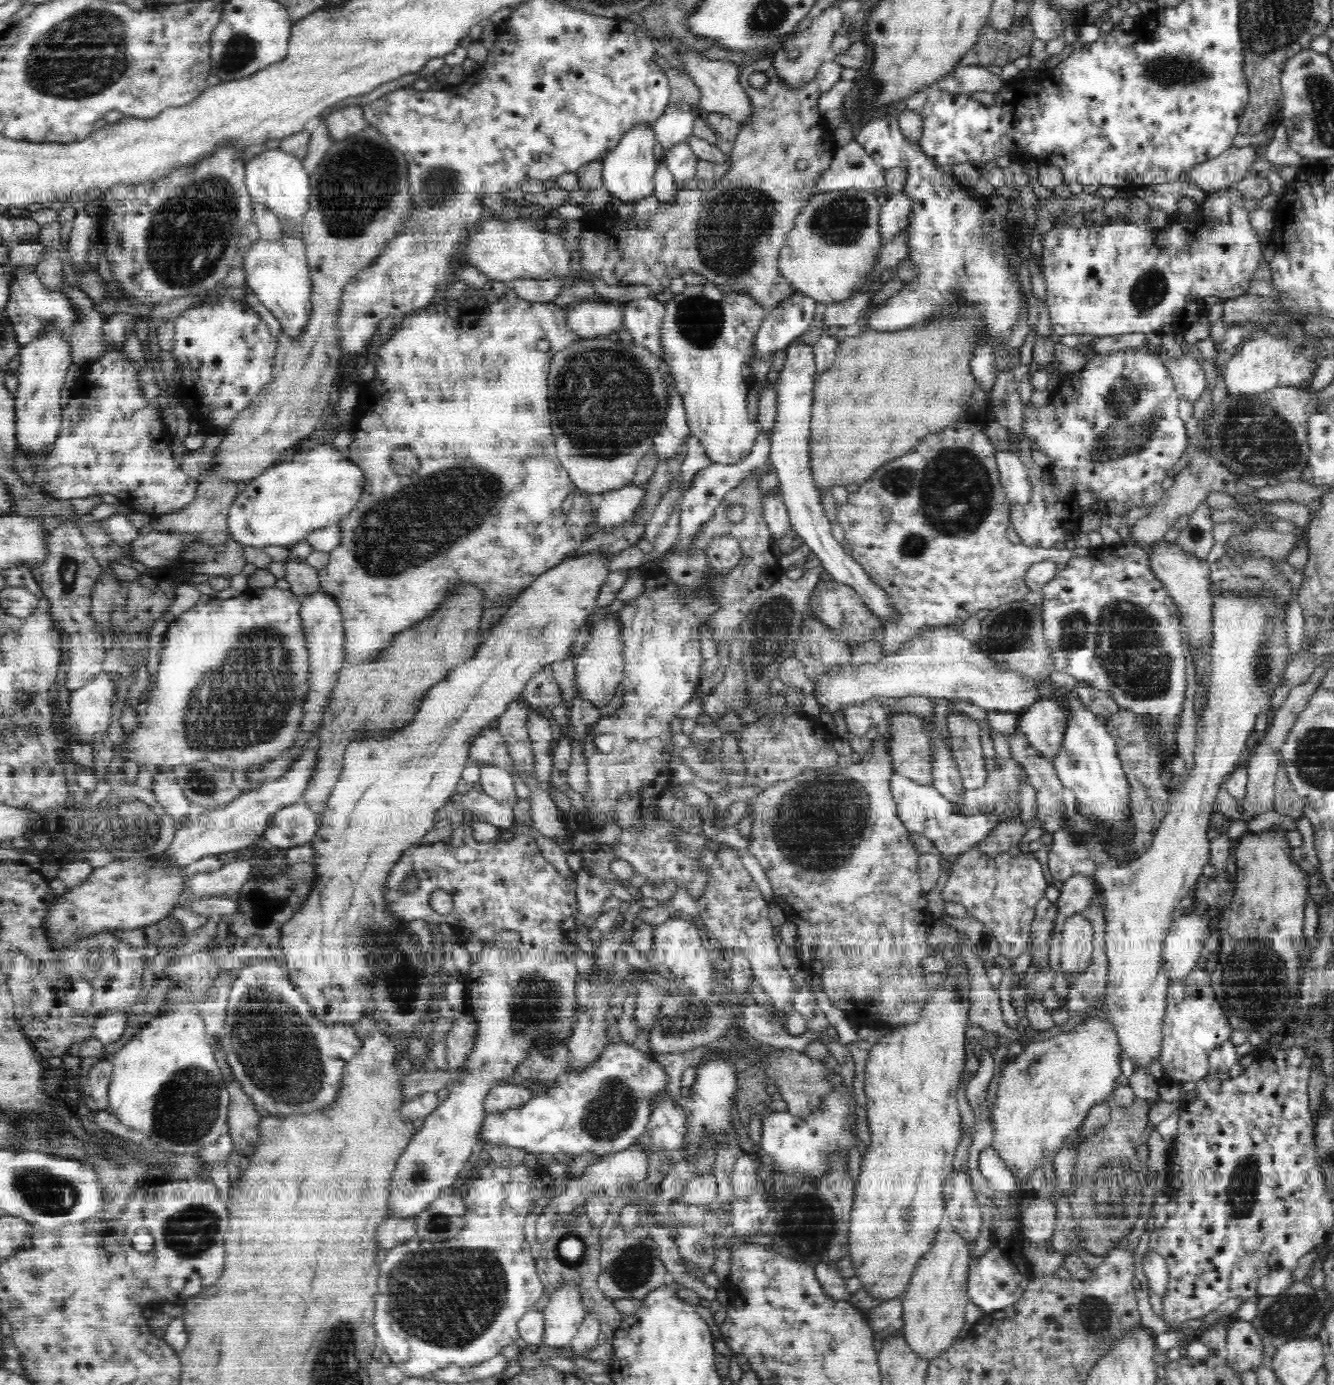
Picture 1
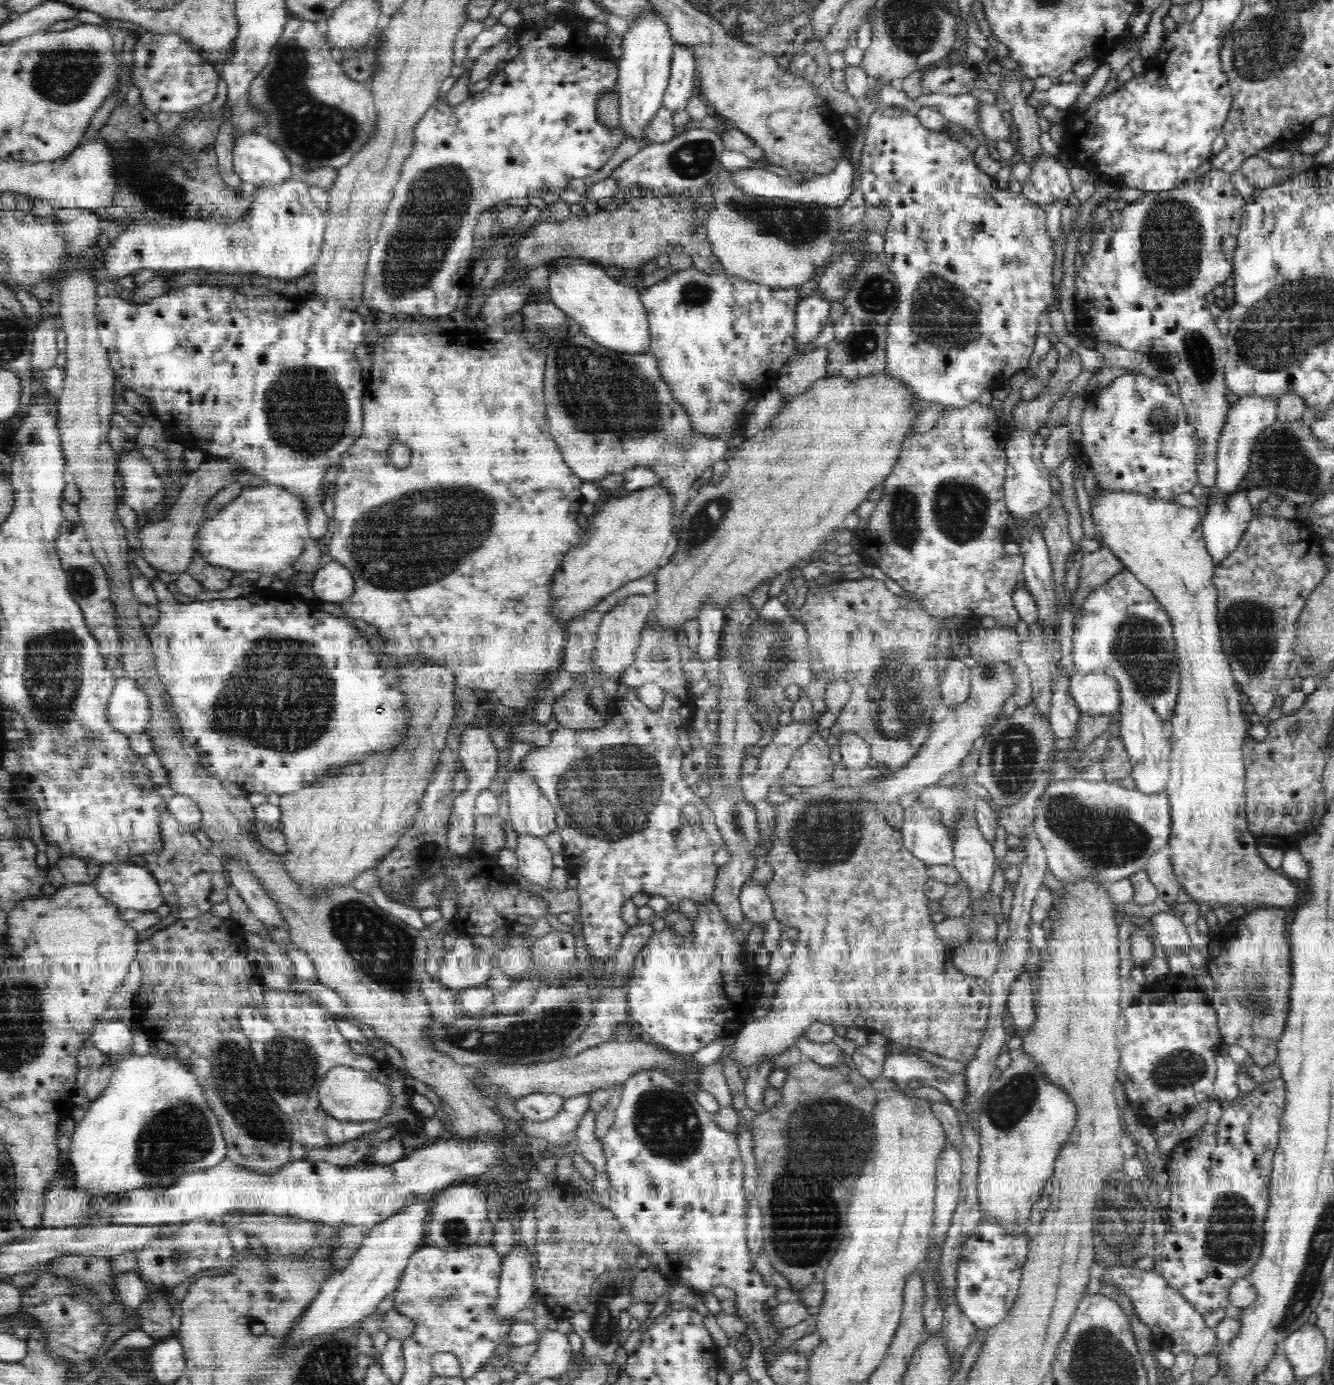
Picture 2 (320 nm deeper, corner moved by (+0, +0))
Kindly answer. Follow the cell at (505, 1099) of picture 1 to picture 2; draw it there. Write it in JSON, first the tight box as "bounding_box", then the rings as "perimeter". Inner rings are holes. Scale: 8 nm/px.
{"bounding_box":[515,1092,564,1122],"perimeter":[[[532,1092],[515,1102],[515,1109],[527,1122],[552,1120],[562,1110],[564,1099],[560,1095]]]}

